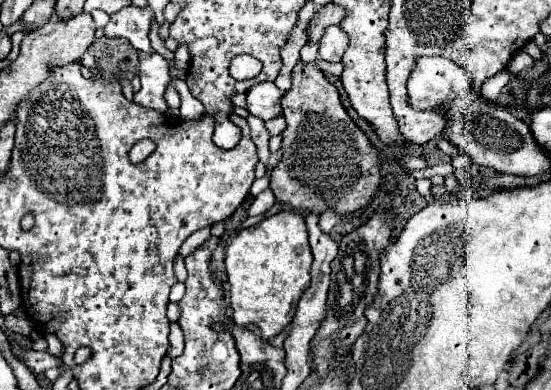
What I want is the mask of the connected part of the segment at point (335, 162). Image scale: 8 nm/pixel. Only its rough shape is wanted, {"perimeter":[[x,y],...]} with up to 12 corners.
{"perimeter":[[298,62],[270,190],[294,210],[368,206],[382,156]]}

